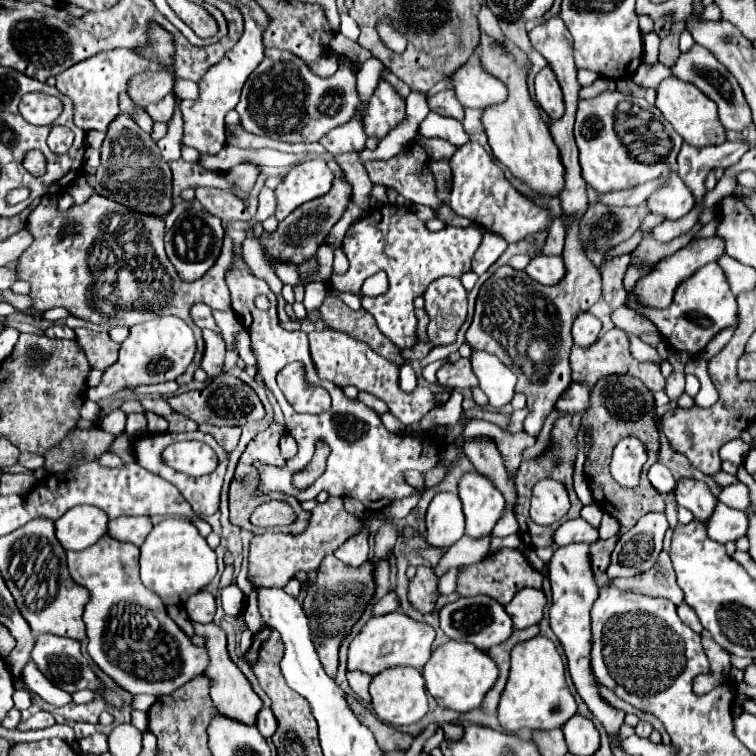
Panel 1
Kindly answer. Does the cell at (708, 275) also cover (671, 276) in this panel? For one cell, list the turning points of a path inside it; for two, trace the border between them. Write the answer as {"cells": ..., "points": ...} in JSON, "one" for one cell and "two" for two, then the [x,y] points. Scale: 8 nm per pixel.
{"cells":"two","points":[[632,301],[640,302],[645,306],[666,308],[672,302],[676,287],[680,283],[685,282],[700,267],[718,262]]}

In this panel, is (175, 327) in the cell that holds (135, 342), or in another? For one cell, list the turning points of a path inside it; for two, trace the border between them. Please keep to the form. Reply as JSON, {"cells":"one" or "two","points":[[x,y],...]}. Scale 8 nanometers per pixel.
{"cells":"one","points":[[155,330]]}

